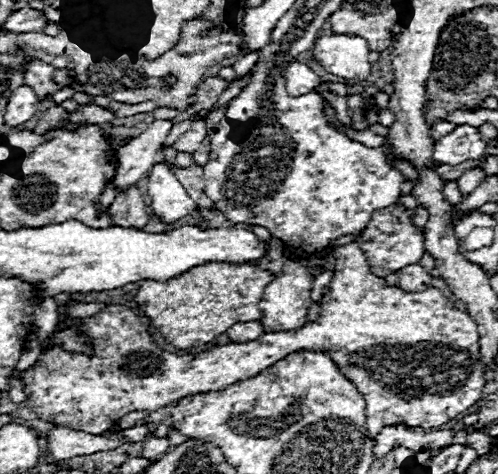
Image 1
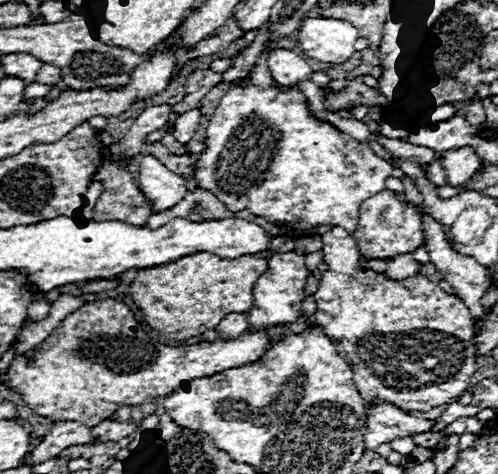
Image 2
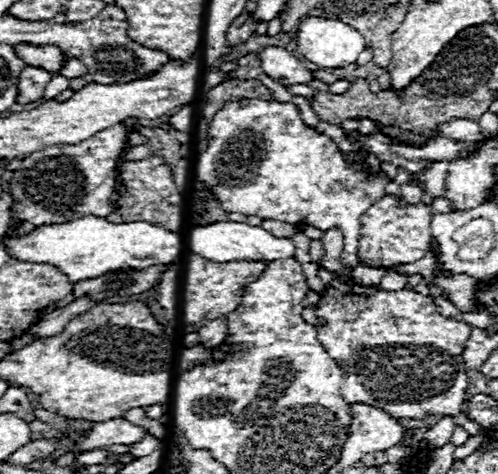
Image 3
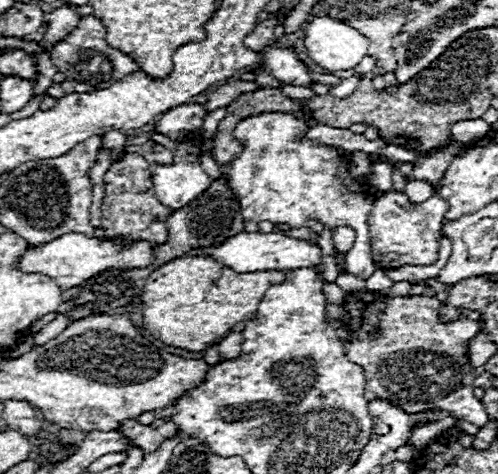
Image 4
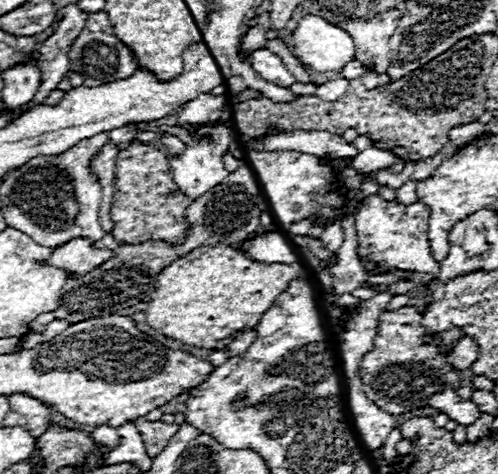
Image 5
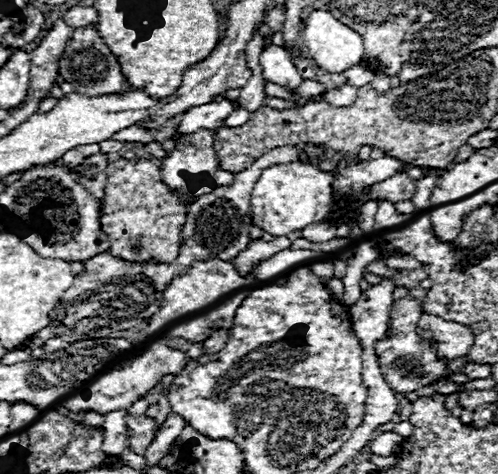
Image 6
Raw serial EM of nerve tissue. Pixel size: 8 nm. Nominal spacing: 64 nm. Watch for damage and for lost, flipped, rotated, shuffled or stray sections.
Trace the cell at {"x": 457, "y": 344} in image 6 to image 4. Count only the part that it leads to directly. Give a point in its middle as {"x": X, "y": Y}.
{"x": 483, "y": 348}

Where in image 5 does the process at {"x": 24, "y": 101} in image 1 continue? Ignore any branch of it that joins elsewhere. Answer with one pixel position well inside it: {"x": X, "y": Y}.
{"x": 21, "y": 84}

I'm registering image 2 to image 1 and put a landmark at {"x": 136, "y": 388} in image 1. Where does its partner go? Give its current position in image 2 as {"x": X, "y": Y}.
{"x": 130, "y": 380}

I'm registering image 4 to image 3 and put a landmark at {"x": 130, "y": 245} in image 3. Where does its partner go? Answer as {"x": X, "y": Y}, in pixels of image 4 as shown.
{"x": 111, "y": 254}

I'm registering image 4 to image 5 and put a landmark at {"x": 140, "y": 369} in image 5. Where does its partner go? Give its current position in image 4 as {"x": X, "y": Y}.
{"x": 132, "y": 372}

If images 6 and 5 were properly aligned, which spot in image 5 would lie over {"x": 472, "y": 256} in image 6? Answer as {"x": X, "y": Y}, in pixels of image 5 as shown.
{"x": 471, "y": 270}

